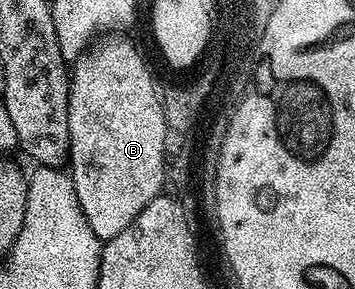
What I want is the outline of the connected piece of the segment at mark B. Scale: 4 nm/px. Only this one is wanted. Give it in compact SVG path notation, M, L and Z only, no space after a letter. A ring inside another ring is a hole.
M109 34L104 38L98 39L86 51L84 56L77 57L72 65L71 79L69 81L69 114L70 150L67 171L73 178L75 194L79 198L79 206L87 218L87 226L91 226L91 230L95 230L97 237L104 242L115 238L115 234L123 234L123 230L127 230L127 226L131 226L131 222L135 222L139 210L143 210L143 206L147 206L147 202L151 202L156 196L162 195L164 188L161 187L167 184L167 152L165 154L167 127L165 125L165 110L162 104L162 97L159 95L159 90L157 94L157 84L153 81L152 70L145 65L143 57L137 56L137 48L131 41L124 40L121 34Z

